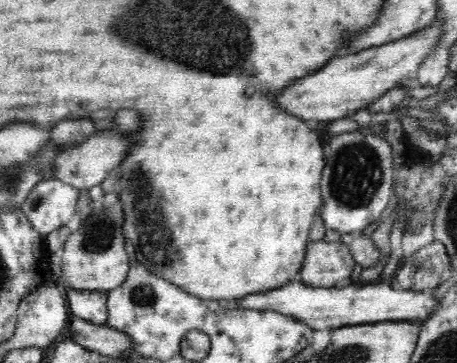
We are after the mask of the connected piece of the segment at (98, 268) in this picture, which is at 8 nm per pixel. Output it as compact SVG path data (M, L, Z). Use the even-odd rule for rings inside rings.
M122 206L112 208L94 208L94 212L80 224L76 232L72 232L66 240L64 254L58 258L62 262L64 286L76 290L92 290L92 292L110 292L122 286L130 272L130 262L126 254L126 234L124 234L124 210Z

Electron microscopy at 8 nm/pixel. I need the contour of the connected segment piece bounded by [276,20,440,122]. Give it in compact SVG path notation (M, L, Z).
M438 20L430 30L424 30L418 36L410 36L400 42L390 42L382 48L370 48L362 50L362 54L350 54L350 56L336 56L332 58L322 70L304 76L300 80L294 80L290 86L286 86L280 96L276 98L278 106L302 120L320 120L320 122L334 122L340 118L350 118L352 114L366 110L370 102L374 102L384 92L392 90L392 86L400 86L402 78L416 78L416 70L430 54L430 48L440 38Z

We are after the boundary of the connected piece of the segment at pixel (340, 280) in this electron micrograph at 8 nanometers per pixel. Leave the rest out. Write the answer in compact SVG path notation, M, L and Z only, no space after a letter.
M310 242L300 280L308 286L334 288L350 282L350 274L358 262L350 246L342 242Z

